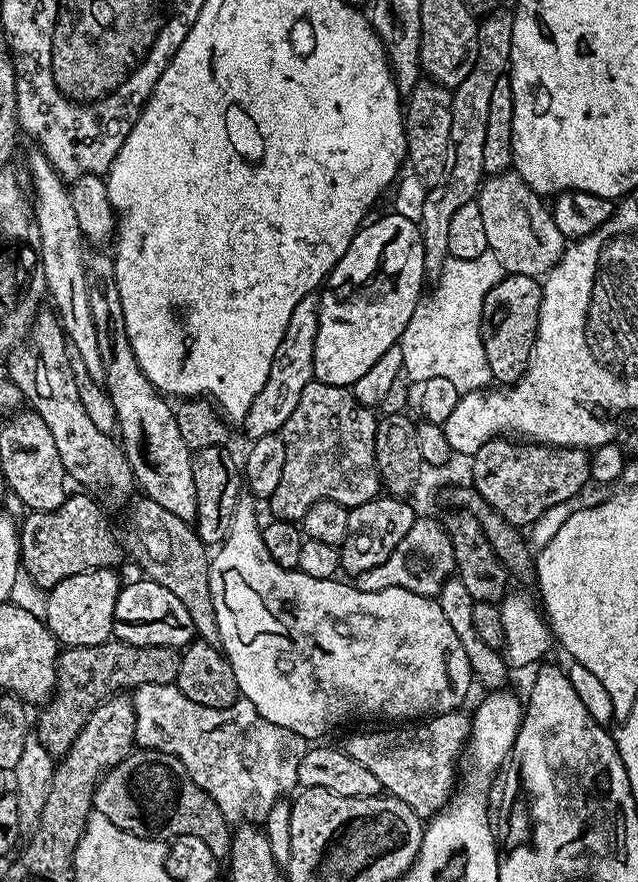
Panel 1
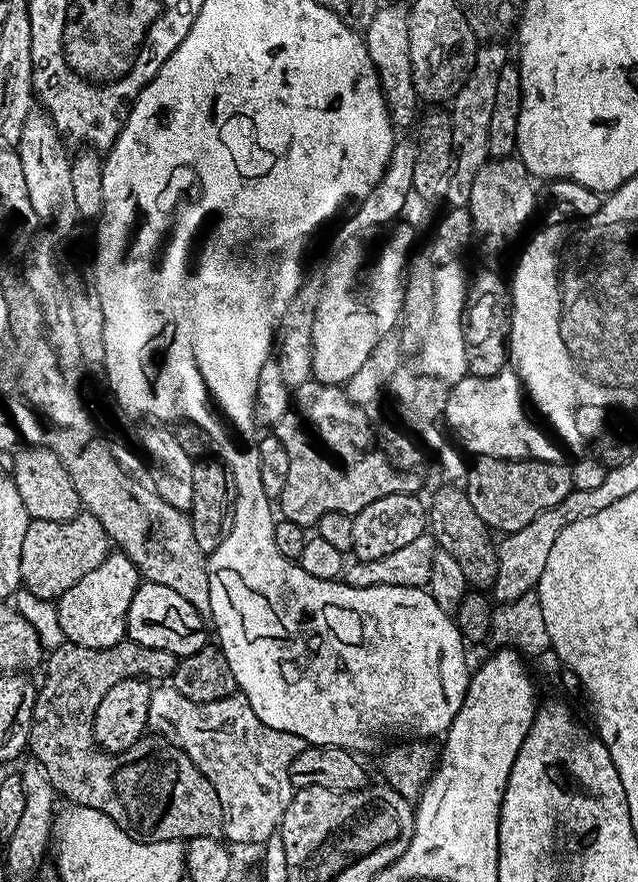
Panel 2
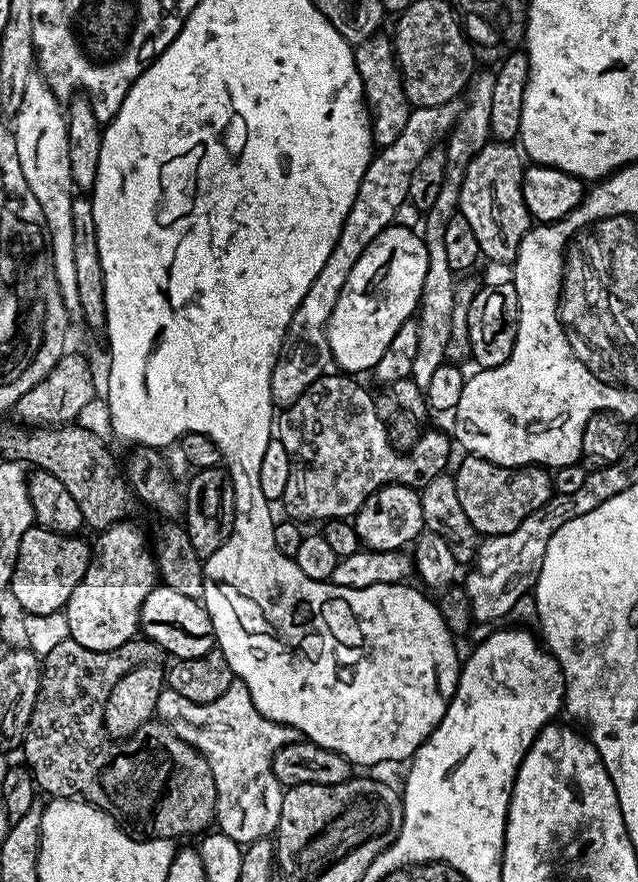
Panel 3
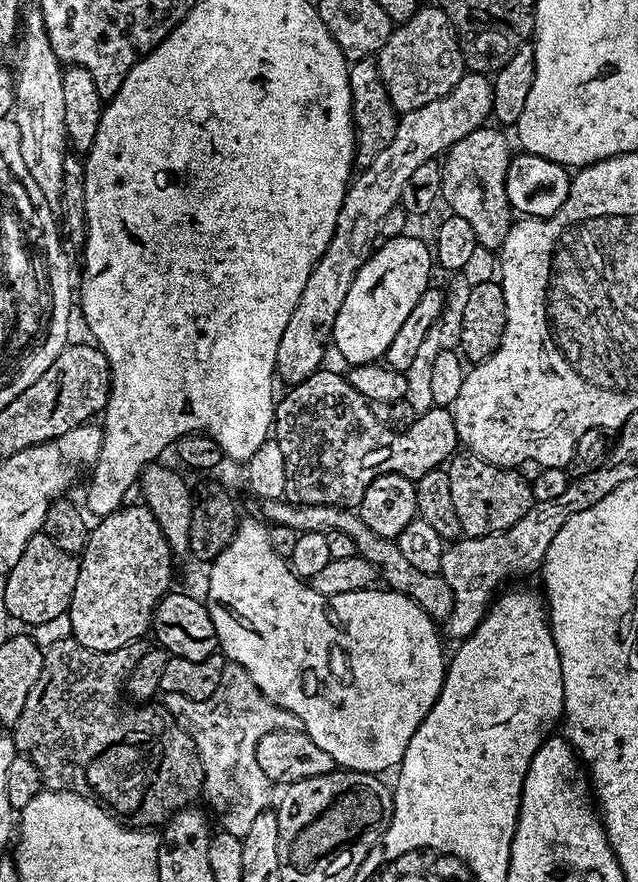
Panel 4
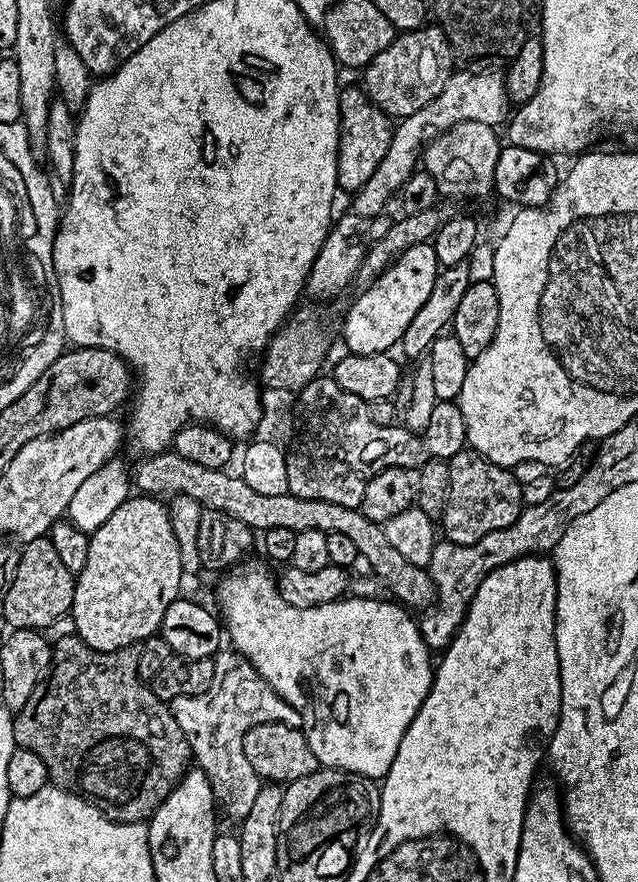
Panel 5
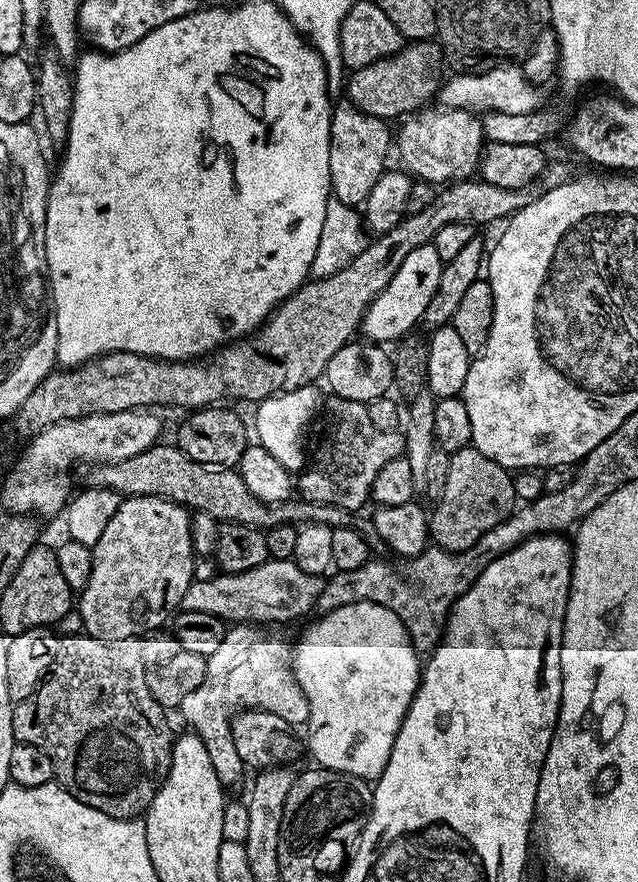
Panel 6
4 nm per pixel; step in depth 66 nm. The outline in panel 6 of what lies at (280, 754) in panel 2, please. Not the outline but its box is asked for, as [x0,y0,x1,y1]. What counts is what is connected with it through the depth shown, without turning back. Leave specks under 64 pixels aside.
[178,624,310,786]

